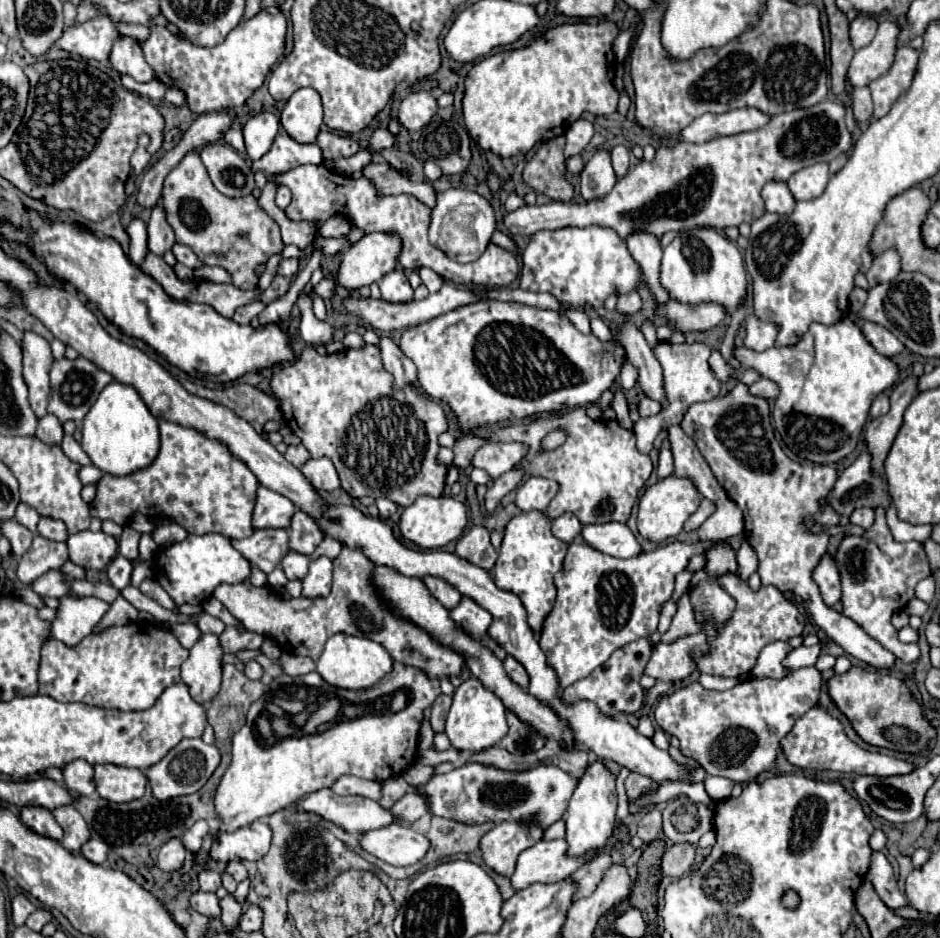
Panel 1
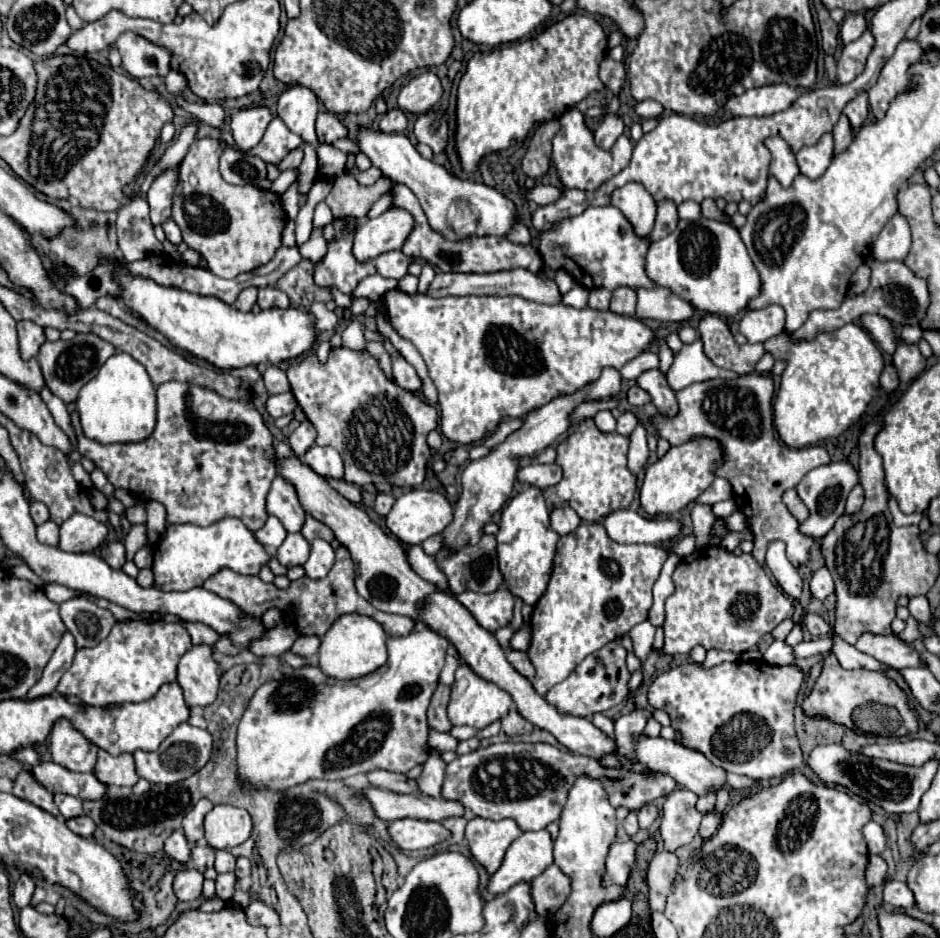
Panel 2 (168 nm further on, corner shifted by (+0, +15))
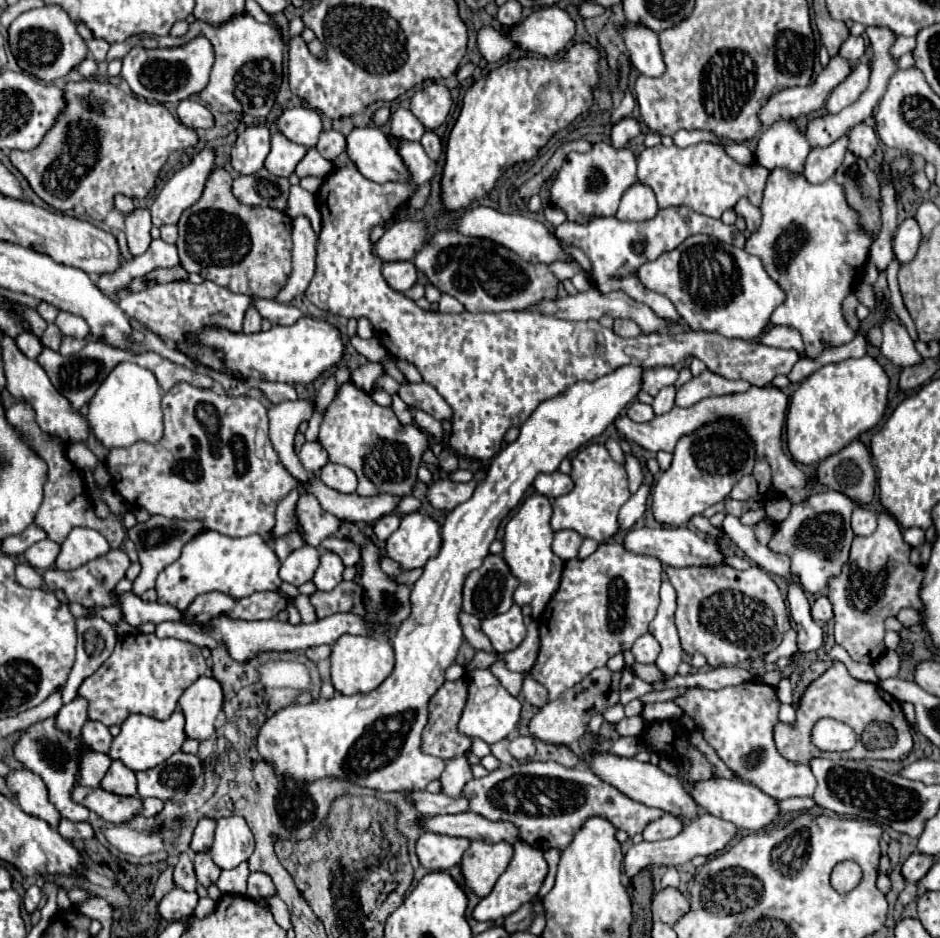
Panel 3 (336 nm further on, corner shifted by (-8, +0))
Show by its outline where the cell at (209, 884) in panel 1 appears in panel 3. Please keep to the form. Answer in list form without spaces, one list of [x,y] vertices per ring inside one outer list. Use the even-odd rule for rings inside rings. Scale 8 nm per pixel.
[[[197,853],[195,855],[195,875],[197,875],[197,881],[203,887],[215,883],[219,873],[221,873],[221,869],[211,861],[211,857],[207,853]]]

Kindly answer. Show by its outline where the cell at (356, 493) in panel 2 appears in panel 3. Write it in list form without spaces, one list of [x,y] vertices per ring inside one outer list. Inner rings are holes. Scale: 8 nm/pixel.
[[[297,399],[297,401],[283,401],[269,409],[269,439],[279,455],[285,469],[297,477],[299,481],[309,481],[315,477],[313,473],[305,471],[299,463],[299,457],[293,451],[293,437],[303,421],[309,421],[313,413],[315,401],[313,399]]]

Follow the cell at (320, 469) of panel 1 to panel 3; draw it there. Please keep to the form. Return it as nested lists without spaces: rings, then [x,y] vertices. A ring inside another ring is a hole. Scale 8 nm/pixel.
[[[327,463],[321,469],[319,477],[327,487],[341,491],[341,493],[355,493],[355,489],[357,489],[355,473],[349,467],[343,467],[343,465],[337,465],[337,463]]]

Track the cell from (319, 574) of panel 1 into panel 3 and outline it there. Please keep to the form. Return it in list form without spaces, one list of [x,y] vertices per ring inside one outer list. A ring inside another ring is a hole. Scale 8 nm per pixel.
[[[323,553],[321,555],[321,563],[315,571],[315,577],[313,577],[313,583],[317,585],[319,591],[331,591],[335,585],[341,583],[341,573],[343,573],[345,565],[341,561],[341,557],[337,553]]]

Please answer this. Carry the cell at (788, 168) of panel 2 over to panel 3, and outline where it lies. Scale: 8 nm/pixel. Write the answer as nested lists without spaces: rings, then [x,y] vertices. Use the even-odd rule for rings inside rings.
[[[779,119],[767,131],[761,133],[755,151],[755,161],[761,167],[787,169],[789,173],[801,173],[811,145],[805,133],[791,119]]]

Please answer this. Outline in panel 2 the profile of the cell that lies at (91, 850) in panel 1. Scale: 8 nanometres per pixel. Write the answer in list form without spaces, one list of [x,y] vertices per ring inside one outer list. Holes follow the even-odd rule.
[[[79,816],[79,818],[71,818],[69,822],[65,822],[69,826],[69,830],[73,830],[75,834],[83,836],[83,838],[91,838],[95,832],[95,822],[89,816]]]

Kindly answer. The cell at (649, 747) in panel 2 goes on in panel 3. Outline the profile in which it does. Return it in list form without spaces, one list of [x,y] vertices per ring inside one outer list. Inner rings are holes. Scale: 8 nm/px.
[[[709,779],[709,781],[699,781],[693,791],[689,789],[691,797],[697,801],[697,805],[701,809],[705,809],[707,813],[727,819],[733,825],[737,825],[739,829],[747,829],[747,831],[761,831],[773,823],[779,821],[781,817],[781,809],[779,809],[779,801],[775,801],[773,797],[765,795],[763,791],[759,791],[755,785],[751,783],[743,783],[743,781],[729,781],[729,779]]]

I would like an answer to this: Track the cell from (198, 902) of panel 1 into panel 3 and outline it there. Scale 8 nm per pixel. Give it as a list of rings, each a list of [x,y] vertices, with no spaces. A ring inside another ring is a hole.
[[[173,887],[161,901],[159,901],[159,915],[167,921],[185,921],[193,915],[197,905],[197,893],[187,893],[179,887]]]

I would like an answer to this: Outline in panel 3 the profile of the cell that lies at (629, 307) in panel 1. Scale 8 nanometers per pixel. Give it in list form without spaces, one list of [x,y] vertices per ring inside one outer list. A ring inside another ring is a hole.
[[[615,319],[615,325],[613,325],[613,331],[619,335],[619,337],[637,337],[641,333],[639,325],[631,319]]]

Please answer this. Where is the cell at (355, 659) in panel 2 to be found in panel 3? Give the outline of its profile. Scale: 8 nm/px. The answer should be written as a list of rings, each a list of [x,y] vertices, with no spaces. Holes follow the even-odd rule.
[[[341,635],[331,651],[331,681],[343,695],[369,693],[377,689],[393,671],[393,647],[387,637]]]

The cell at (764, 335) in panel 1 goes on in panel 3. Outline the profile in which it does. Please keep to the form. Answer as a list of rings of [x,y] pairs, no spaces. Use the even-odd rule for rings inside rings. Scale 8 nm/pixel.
[[[777,325],[771,327],[763,333],[761,337],[763,345],[771,345],[771,347],[779,347],[779,349],[793,349],[799,351],[799,355],[805,355],[805,347],[803,347],[803,337],[799,335],[799,331],[795,331],[793,327],[787,325]]]

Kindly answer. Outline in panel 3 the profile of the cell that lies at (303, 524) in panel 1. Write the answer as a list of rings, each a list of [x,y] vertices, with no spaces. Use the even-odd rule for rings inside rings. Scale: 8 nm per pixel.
[[[337,535],[327,537],[321,545],[323,545],[327,551],[337,553],[347,567],[349,567],[349,565],[355,567],[355,565],[361,563],[361,553],[359,553],[359,549],[357,549],[351,541],[347,541],[347,539],[343,539],[343,537],[337,537]]]

